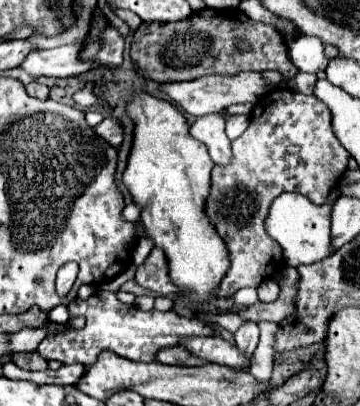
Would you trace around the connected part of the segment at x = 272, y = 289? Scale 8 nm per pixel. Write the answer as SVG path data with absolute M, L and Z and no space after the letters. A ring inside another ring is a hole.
M267 279L267 281L263 281L259 287L257 287L257 293L259 293L259 301L275 301L277 297L279 297L279 287L277 287L277 283L275 281L271 281L271 279Z

